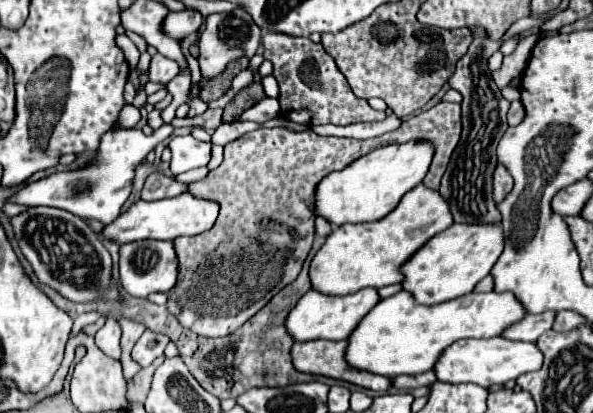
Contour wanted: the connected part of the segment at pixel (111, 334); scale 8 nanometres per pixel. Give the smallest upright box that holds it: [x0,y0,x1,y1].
[95,316,121,360]

